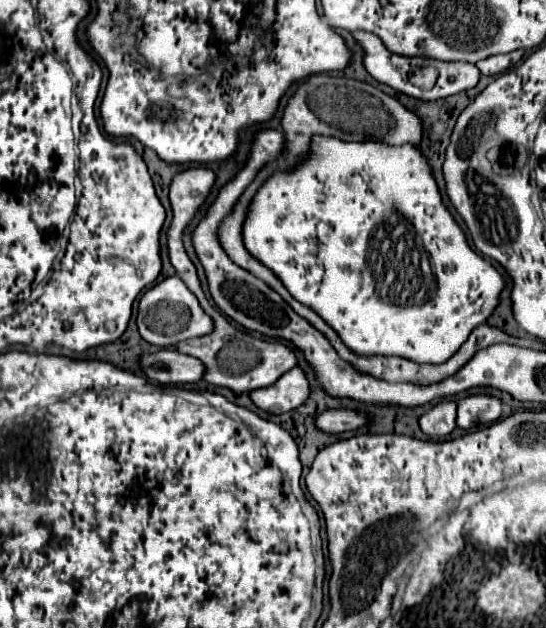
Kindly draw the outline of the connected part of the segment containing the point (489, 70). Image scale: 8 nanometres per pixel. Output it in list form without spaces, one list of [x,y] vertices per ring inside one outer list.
[[[515,50],[515,52],[509,52],[509,54],[497,54],[497,56],[489,56],[485,60],[479,60],[477,62],[477,68],[481,70],[481,74],[485,76],[495,76],[495,74],[501,74],[509,68],[513,68],[523,56],[523,50]]]

